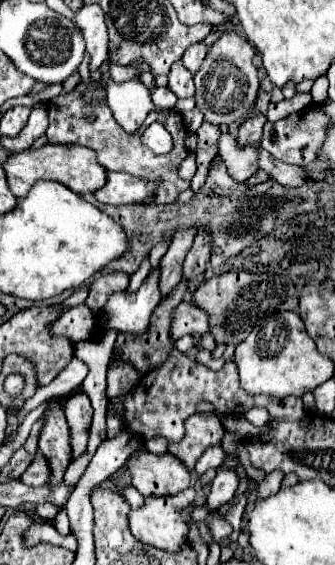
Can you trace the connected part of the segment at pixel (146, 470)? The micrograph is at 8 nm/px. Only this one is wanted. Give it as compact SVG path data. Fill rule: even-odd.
M141 450L137 456L131 456L127 470L133 486L143 496L173 496L191 486L191 472L171 454L155 456Z

